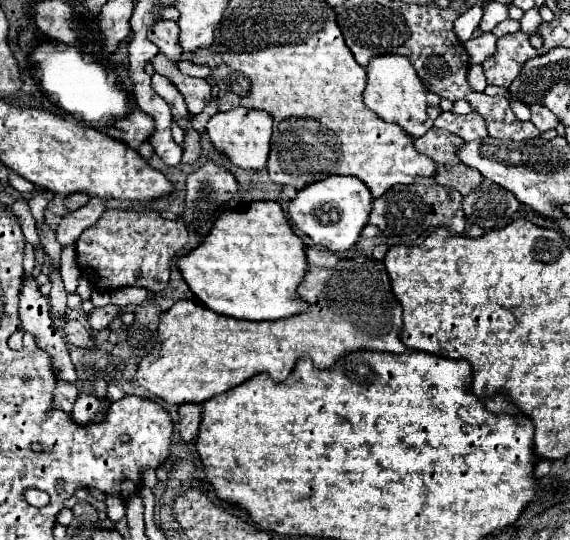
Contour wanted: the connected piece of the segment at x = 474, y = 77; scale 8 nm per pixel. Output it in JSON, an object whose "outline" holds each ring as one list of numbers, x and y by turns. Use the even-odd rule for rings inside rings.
{"outline":[[472,65,468,69,468,81,470,85,476,89,476,91,484,91,486,87,486,77,484,77,484,71,482,71,482,65]]}

